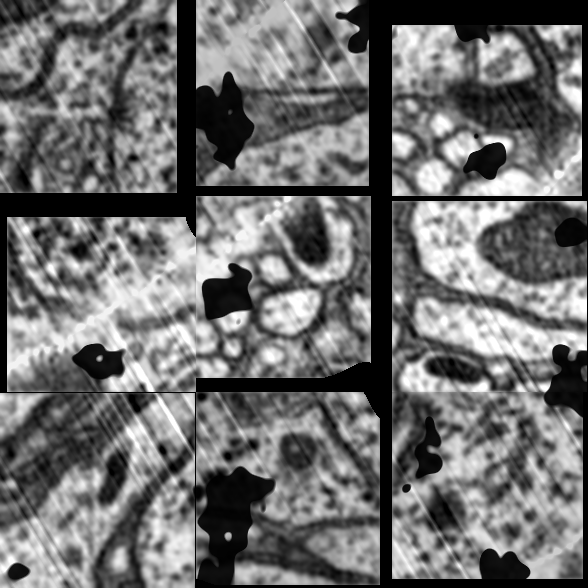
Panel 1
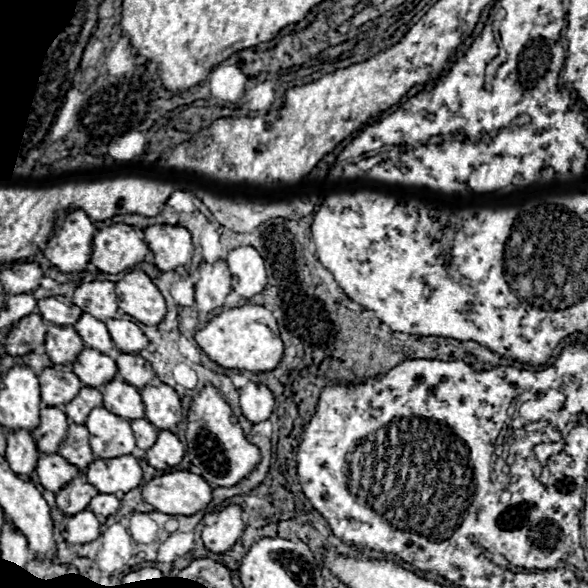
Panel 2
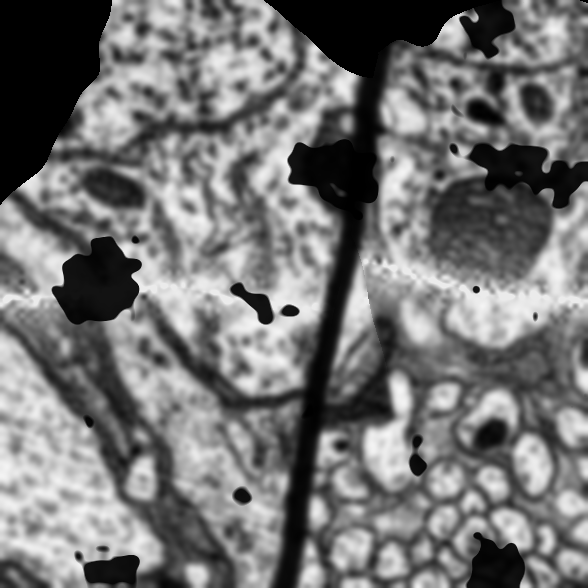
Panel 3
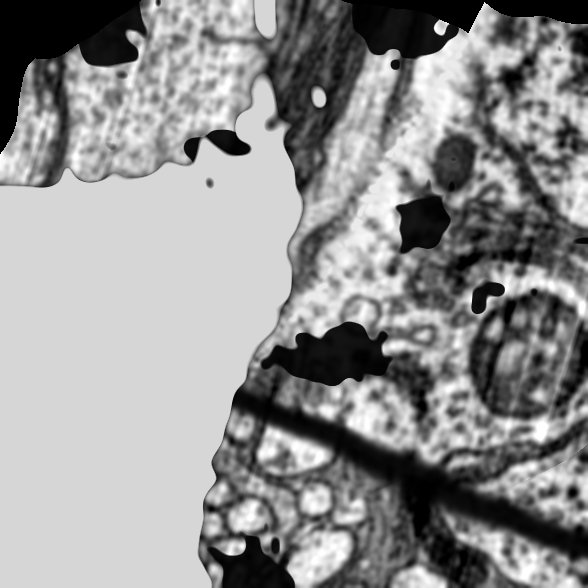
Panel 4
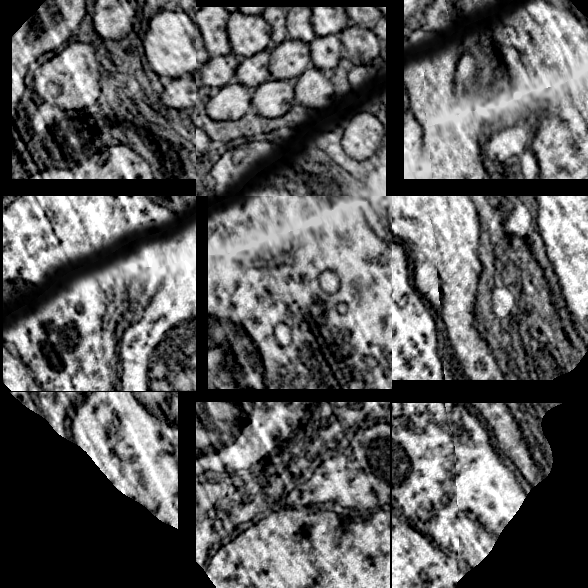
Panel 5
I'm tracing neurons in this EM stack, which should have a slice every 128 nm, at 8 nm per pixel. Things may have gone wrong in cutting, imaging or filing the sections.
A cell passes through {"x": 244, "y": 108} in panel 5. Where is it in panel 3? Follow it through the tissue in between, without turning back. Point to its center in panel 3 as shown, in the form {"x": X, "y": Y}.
{"x": 445, "y": 479}

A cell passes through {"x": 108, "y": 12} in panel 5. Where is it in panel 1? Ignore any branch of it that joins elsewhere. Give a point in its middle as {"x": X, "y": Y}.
{"x": 365, "y": 312}

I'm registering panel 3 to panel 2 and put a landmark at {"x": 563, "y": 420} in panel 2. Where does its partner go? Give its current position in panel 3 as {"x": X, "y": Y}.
{"x": 417, "y": 92}

